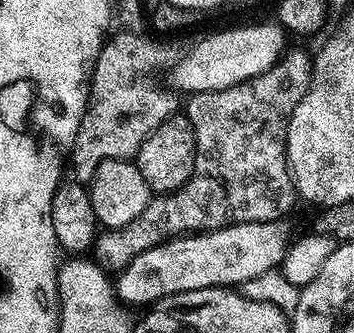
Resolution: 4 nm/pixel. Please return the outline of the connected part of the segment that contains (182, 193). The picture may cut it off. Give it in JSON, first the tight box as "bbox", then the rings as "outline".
{"bbox":[91,48,313,271],"outline":[[[290,48],[281,54],[276,63],[260,73],[239,83],[232,85],[226,89],[219,91],[207,91],[206,93],[195,93],[188,98],[189,110],[187,116],[193,125],[193,134],[195,135],[195,143],[197,144],[197,154],[195,155],[195,167],[193,174],[187,179],[187,183],[183,183],[183,187],[179,187],[170,193],[150,196],[147,207],[143,207],[143,211],[139,211],[139,215],[135,219],[131,219],[129,223],[121,229],[105,229],[98,232],[96,240],[91,245],[91,257],[102,269],[106,271],[120,271],[126,269],[131,263],[131,259],[135,259],[135,255],[143,255],[143,251],[147,251],[151,247],[160,245],[163,241],[169,241],[173,237],[188,235],[190,233],[207,233],[211,229],[222,229],[228,225],[238,225],[239,223],[255,223],[256,221],[281,221],[293,209],[293,204],[298,204],[299,198],[297,188],[293,186],[293,175],[289,171],[289,160],[285,154],[285,140],[287,139],[287,127],[291,115],[295,111],[295,107],[299,103],[299,99],[303,99],[303,95],[309,86],[309,80],[313,74],[313,63],[310,54],[305,54],[301,49]]]}

